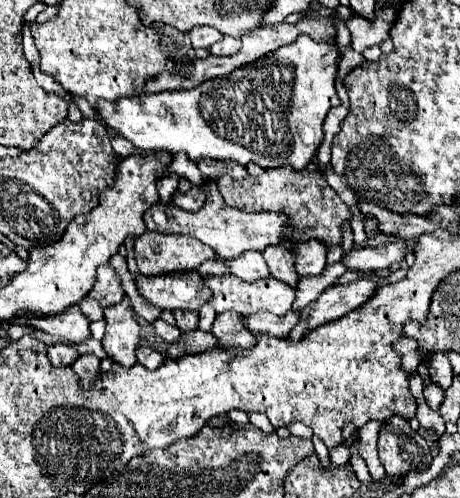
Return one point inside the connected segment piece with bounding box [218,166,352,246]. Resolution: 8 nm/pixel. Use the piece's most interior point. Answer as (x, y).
(314, 208)

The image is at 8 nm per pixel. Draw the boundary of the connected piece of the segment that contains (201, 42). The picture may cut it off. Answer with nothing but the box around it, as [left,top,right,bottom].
[188,26,224,48]

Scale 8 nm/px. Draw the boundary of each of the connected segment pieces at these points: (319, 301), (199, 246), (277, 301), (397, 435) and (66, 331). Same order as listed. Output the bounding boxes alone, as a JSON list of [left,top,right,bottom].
[[288,280,378,342],[134,230,214,276],[206,274,296,314],[378,416,432,476],[28,306,90,344]]

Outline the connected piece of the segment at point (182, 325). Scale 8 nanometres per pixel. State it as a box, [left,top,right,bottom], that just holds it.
[174,310,198,332]

